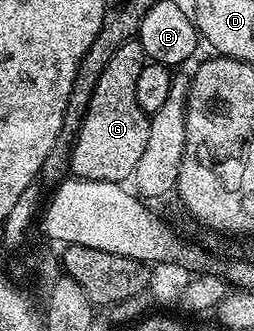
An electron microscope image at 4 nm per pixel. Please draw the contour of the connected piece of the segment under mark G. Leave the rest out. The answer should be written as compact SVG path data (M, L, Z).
M136 39L124 43L124 47L108 59L108 67L104 67L104 75L100 75L100 83L96 83L90 106L70 151L70 173L73 176L119 183L133 178L136 163L140 163L140 155L144 155L144 146L148 144L150 118L140 103L136 103L136 78L147 63L142 44Z

